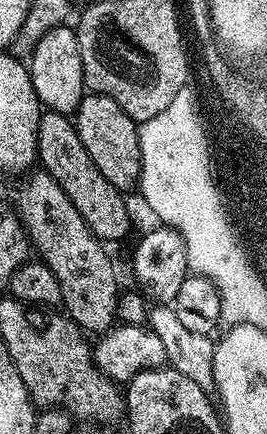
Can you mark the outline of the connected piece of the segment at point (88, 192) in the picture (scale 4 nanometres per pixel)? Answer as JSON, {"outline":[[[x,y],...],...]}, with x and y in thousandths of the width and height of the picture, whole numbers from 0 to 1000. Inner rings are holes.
{"outline":[[[154,258],[135,359],[161,396],[184,399],[217,422],[217,431],[232,431],[247,449],[262,449],[262,468],[292,477],[292,495],[307,495],[322,523],[337,523],[360,548],[416,560],[449,555],[476,541],[494,509],[479,502],[476,477],[464,475],[468,447],[419,429],[397,403],[367,394],[367,385],[352,385],[352,366],[322,357],[322,339],[307,339],[307,320],[292,320],[285,281],[258,263]]]}

